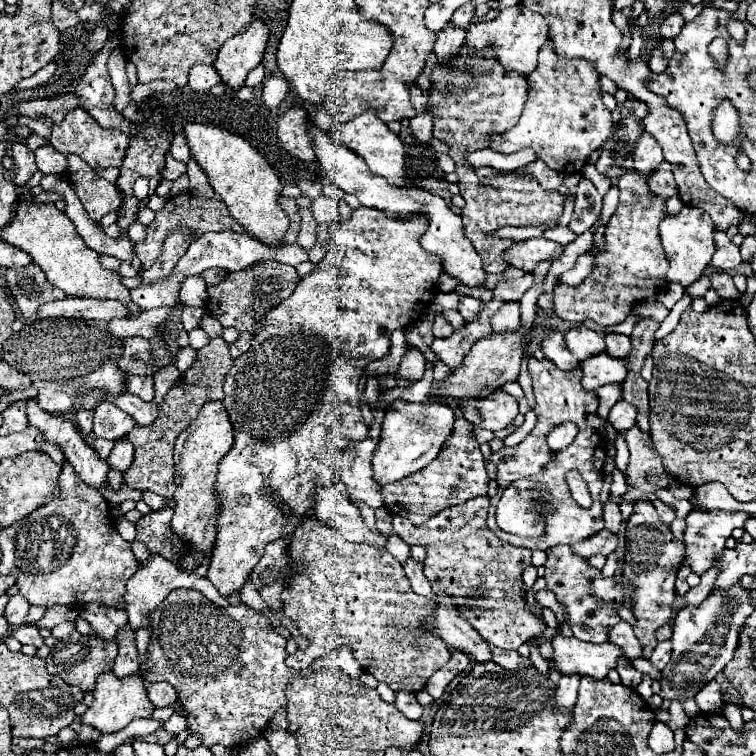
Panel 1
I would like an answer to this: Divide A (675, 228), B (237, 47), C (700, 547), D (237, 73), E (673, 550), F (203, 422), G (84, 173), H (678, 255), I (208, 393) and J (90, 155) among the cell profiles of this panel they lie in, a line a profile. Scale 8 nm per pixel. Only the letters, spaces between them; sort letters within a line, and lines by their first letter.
A H
B D
C
E
F
G
I
J

